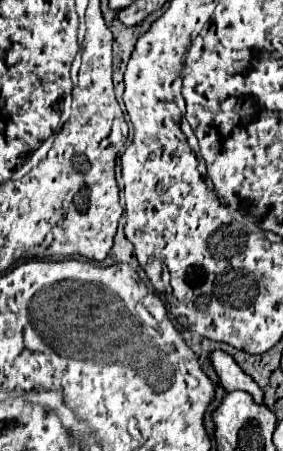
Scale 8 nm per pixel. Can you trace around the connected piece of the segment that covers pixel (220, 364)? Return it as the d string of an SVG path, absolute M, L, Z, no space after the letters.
M214 351L210 359L212 359L214 369L216 369L218 377L220 377L220 383L224 385L226 391L236 391L236 389L240 389L240 391L250 393L256 403L264 403L264 393L262 393L262 389L252 381L252 377L248 377L248 375L236 365L236 361L234 361L228 353L224 353L224 351Z

